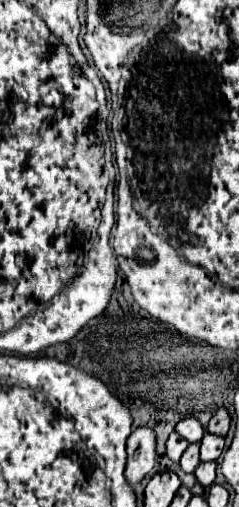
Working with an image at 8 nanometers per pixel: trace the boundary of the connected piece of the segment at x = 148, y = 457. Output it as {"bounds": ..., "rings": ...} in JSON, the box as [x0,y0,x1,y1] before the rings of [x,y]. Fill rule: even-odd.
{"bounds":[126,426,156,484],"rings":[[[138,426],[128,438],[126,446],[126,478],[130,484],[138,484],[156,464],[156,432],[150,426]]]}

